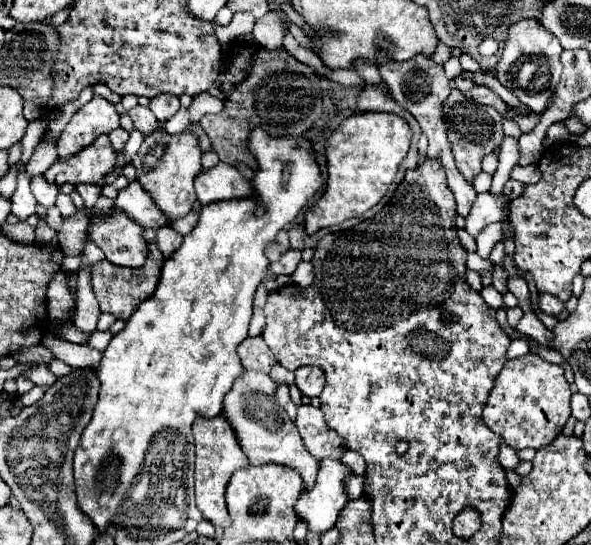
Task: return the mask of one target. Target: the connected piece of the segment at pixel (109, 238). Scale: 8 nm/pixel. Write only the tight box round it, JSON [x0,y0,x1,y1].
[88,213,148,267]

